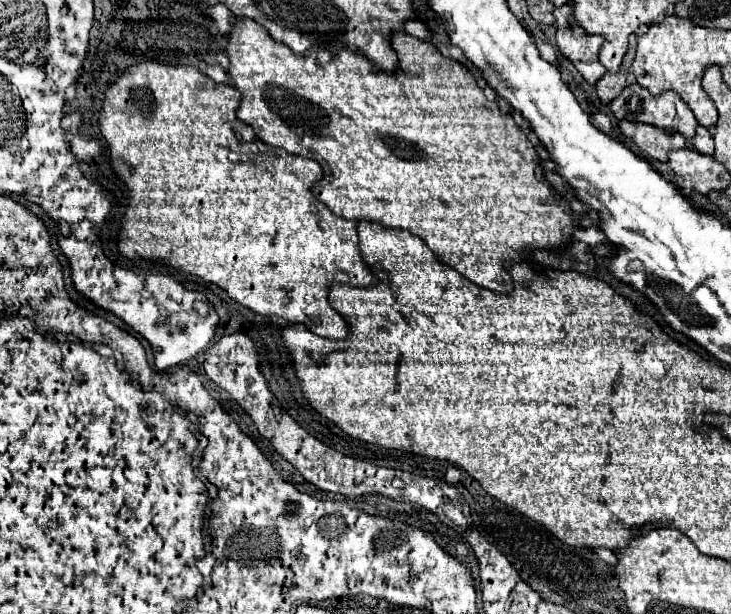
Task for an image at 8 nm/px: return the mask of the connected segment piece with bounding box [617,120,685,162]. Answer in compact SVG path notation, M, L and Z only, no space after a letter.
M621 120L619 130L623 136L631 138L647 156L659 162L667 162L667 152L673 148L685 148L681 134L667 134L667 130L659 130L657 126L647 126L641 122Z

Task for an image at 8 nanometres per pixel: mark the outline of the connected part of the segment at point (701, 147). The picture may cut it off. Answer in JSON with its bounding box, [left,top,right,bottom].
[695,126,713,156]

